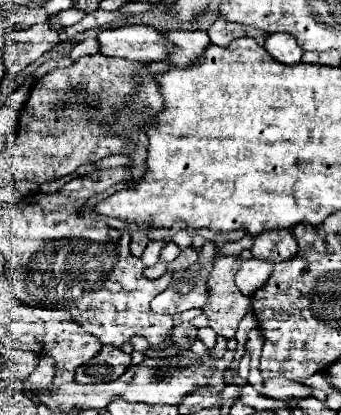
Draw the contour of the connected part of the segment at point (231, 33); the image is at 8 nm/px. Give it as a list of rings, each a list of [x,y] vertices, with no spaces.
[[[218,17],[210,29],[208,29],[208,37],[214,45],[222,45],[222,47],[228,47],[234,39],[238,37],[244,37],[248,35],[248,27],[246,25],[240,25],[240,23],[230,23],[230,21],[224,21],[222,17]]]

